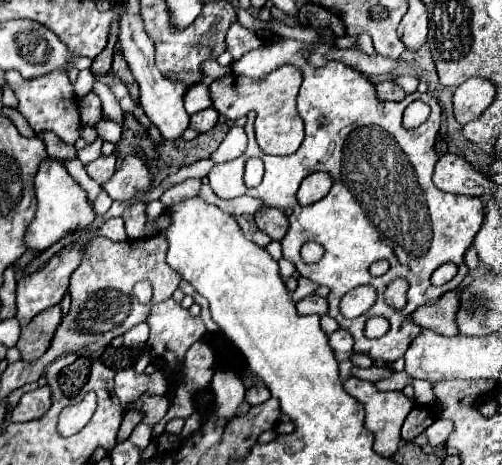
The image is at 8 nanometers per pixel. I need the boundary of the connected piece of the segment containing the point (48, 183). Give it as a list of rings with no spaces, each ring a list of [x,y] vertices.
[[[44,158],[40,162],[40,168],[34,178],[34,188],[36,188],[38,210],[24,238],[30,250],[46,250],[60,238],[64,238],[68,232],[82,230],[94,222],[94,208],[88,204],[86,192],[72,180],[72,176],[68,174],[68,170],[60,160]]]

